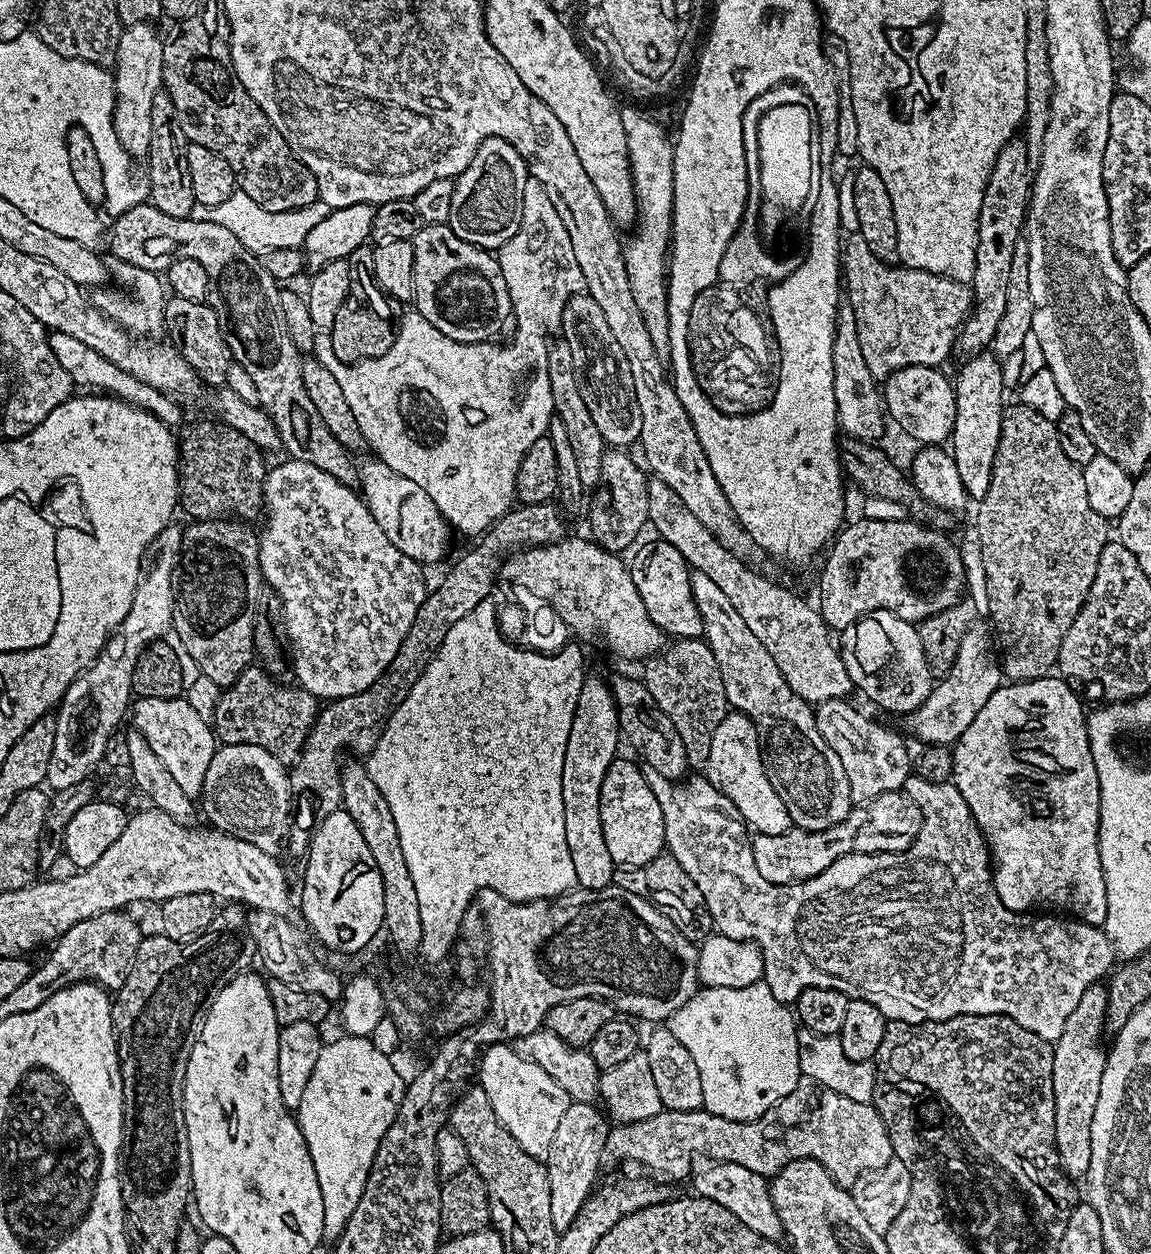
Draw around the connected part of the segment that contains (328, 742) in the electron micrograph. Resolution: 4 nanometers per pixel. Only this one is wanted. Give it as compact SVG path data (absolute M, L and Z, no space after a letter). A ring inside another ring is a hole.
M552 502L520 504L511 508L473 543L477 544L441 578L440 585L425 595L422 606L418 606L418 614L414 614L414 622L410 622L410 630L406 630L406 638L402 638L402 646L398 646L398 654L394 654L390 666L386 666L386 670L372 686L358 694L325 703L321 707L314 726L308 731L304 751L288 773L288 784L294 793L294 816L297 821L319 822L330 813L341 811L342 764L341 761L336 761L336 756L342 755L349 748L358 755L355 757L366 758L374 750L374 746L378 746L378 738L386 730L394 710L398 710L406 694L414 690L414 682L422 678L426 666L430 666L430 662L436 657L436 651L442 646L442 638L450 634L450 626L454 626L458 618L466 618L466 614L487 601L484 599L491 594L492 587L498 584L500 567L509 554L523 548L537 548L565 539L563 514L565 515Z

